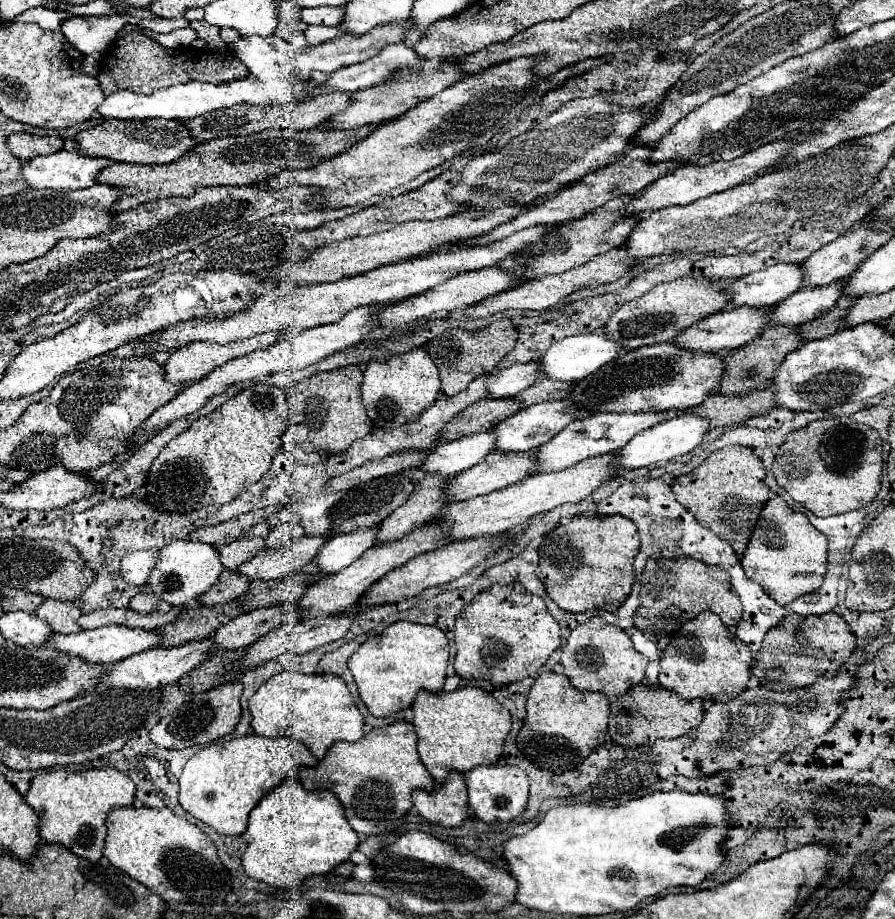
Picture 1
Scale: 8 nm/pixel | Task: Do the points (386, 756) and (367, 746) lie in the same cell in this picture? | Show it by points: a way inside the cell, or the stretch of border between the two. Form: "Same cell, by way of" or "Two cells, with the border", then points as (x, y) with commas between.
Same cell, by way of (377, 755)

